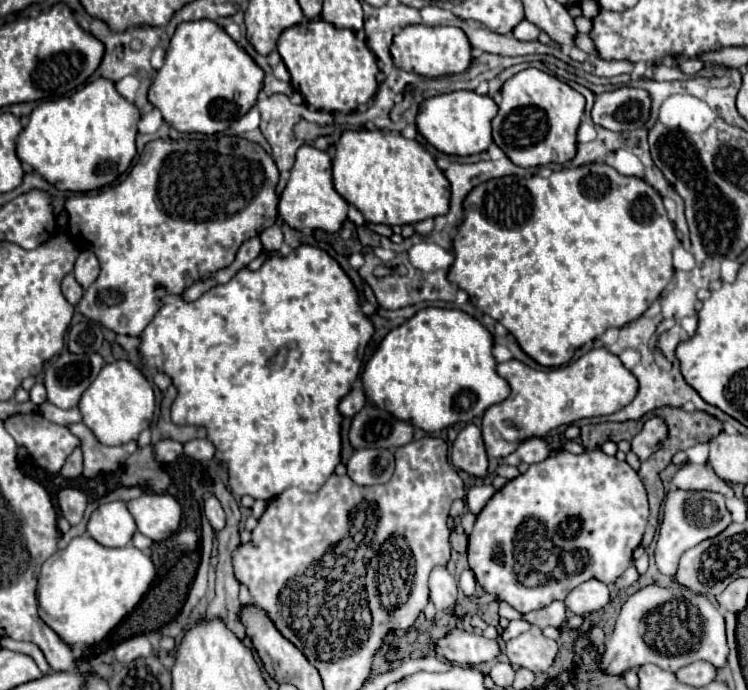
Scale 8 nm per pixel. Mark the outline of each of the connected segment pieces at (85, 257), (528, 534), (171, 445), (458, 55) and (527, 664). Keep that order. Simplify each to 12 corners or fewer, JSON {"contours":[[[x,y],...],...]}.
{"contours":[[[82,251],[74,265],[76,281],[88,289],[100,275],[92,251]],[[600,449],[530,465],[468,563],[526,615],[632,565],[646,489]],[[162,439],[154,445],[154,459],[172,463],[182,453],[182,443]],[[408,25],[392,43],[394,65],[422,77],[462,73],[462,29]],[[532,625],[508,639],[514,667],[540,673],[552,665],[558,643]]]}

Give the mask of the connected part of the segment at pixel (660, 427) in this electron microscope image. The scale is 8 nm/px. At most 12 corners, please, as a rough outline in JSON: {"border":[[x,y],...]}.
{"border":[[660,419],[646,421],[632,439],[632,451],[646,459],[667,435]]}

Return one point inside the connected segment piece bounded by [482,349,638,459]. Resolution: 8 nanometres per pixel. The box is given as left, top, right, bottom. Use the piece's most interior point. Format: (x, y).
(597, 384)

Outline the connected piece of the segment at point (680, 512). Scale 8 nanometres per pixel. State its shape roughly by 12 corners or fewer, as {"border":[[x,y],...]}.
{"border":[[670,491],[654,559],[674,575],[686,549],[730,523],[720,493]]}

